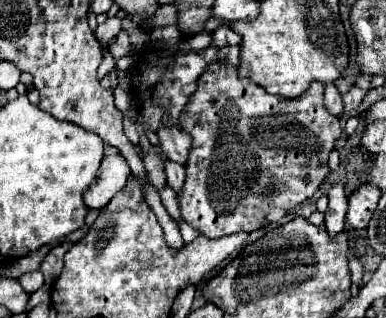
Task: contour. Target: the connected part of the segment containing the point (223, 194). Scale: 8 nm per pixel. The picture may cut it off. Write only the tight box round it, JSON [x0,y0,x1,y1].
[177,61,341,239]

